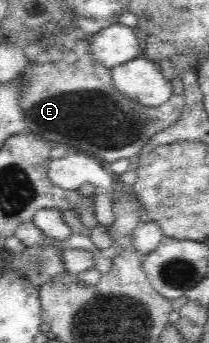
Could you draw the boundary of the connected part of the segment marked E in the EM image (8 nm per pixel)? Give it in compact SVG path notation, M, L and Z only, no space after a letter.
M80 29L77 34L77 44L67 58L49 64L31 61L19 76L26 129L47 140L75 146L79 152L99 158L104 165L120 158L135 161L138 152L155 134L180 118L184 95L172 94L155 108L129 99L113 87L111 69L94 62L90 56L90 36L85 36Z

